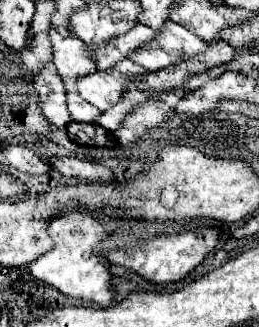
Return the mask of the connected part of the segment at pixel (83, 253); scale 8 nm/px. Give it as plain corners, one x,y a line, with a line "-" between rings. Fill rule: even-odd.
66,212
56,216
48,224
48,234
54,246
46,254
42,254
38,260
28,264
30,274
54,286
66,296
92,300
98,306
110,306
114,298
114,288
110,282
112,276
106,270
104,262
100,262
100,242
108,236
108,230
86,212

